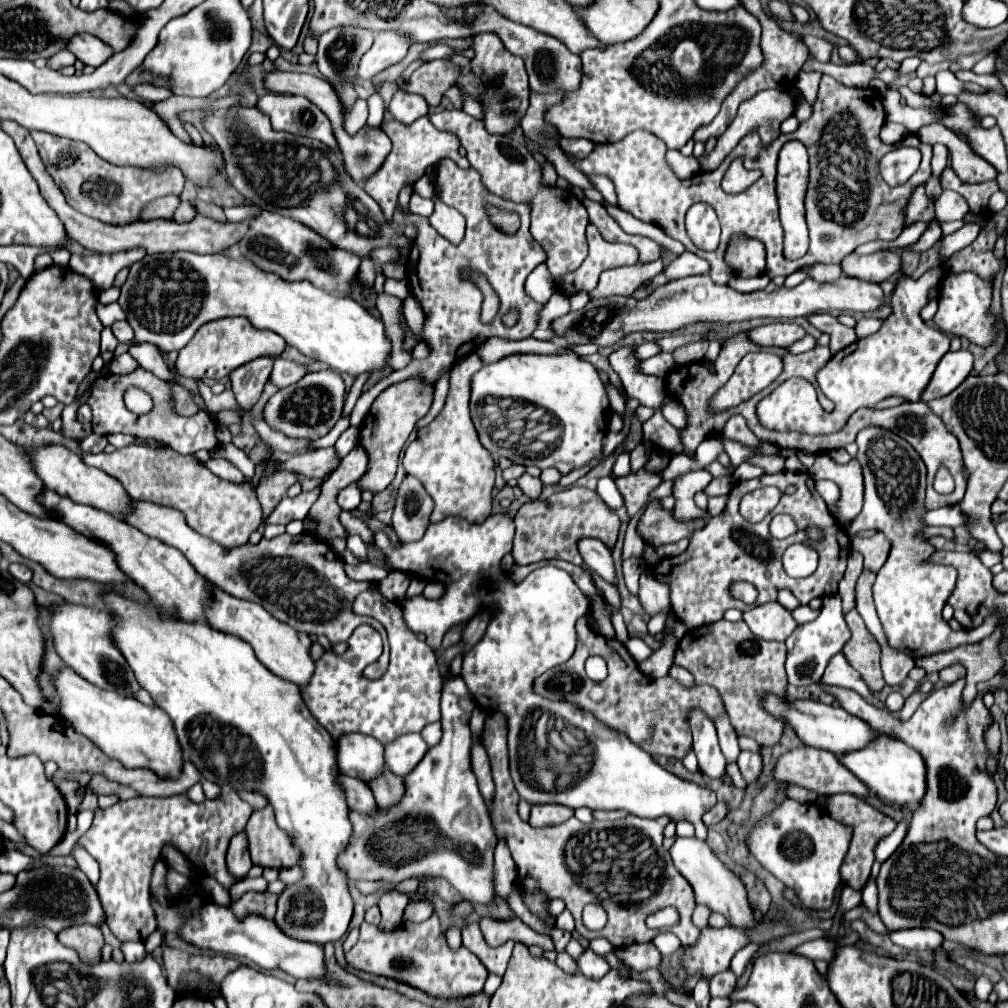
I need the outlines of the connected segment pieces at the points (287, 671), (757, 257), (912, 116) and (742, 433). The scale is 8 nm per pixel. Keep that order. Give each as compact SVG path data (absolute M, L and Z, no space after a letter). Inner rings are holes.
M215 588L215 602L213 606L207 610L205 616L207 624L211 624L217 630L235 634L237 638L245 640L247 644L251 644L251 648L255 650L255 656L279 678L289 680L297 686L307 686L313 678L315 672L315 660L311 658L311 638L303 632L295 632L291 626L275 620L271 614L265 612L263 606L249 602L249 600L239 600L227 592L223 592L221 588Z
M733 234L725 250L725 262L739 278L759 276L765 272L765 244L743 234Z
M887 90L887 92L883 94L883 108L885 108L885 114L889 114L887 118L889 118L891 122L903 124L909 132L917 132L923 124L937 122L935 116L933 116L929 110L903 106L903 104L899 102L899 92L897 92L897 90Z
M733 416L733 418L725 424L723 434L725 434L729 440L733 440L733 442L741 442L741 444L754 448L756 455L761 455L759 452L761 441L748 428L746 421L743 420L743 416Z

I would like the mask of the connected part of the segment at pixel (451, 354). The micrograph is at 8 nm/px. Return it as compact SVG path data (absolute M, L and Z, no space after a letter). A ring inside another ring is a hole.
M449 158L439 160L435 166L435 196L443 204L459 210L467 220L467 232L465 232L465 238L461 240L459 246L453 246L447 238L443 238L429 224L427 216L405 212L405 210L401 210L401 206L397 206L395 214L393 214L395 224L399 224L399 226L411 224L417 228L417 236L415 236L413 246L409 250L407 278L411 282L409 284L411 294L417 296L417 300L421 302L423 312L425 312L423 340L429 344L431 356L427 360L413 360L405 370L393 372L391 376L377 382L371 390L363 392L361 398L357 400L353 412L351 412L351 426L359 426L365 420L373 400L377 398L377 394L383 388L387 388L399 380L411 378L411 376L421 376L423 380L435 384L435 380L441 376L441 372L445 368L453 366L455 360L459 360L461 356L471 354L487 338L499 336L499 338L509 338L509 340L523 340L523 338L531 336L531 332L537 328L537 312L541 310L541 306L535 304L525 294L523 284L525 284L525 278L529 276L529 272L537 264L545 262L545 252L543 252L541 244L535 242L533 236L529 234L529 208L527 208L527 204L511 204L509 200L503 200L499 196L491 196L483 188L483 184L479 184L479 174L473 168L461 170ZM487 206L517 212L521 218L521 228L515 234L501 232L497 226L491 224L491 218L487 214ZM465 268L485 274L489 284L493 286L493 290L497 292L497 296L501 300L499 314L491 324L481 324L481 320L479 320L483 294L475 282L461 278L461 270L465 270ZM511 310L519 310L519 318L513 326L505 326L503 316L507 316Z

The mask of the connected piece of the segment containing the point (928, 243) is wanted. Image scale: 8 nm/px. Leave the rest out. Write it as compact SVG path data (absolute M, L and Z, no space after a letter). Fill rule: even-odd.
M931 222L930 226L923 234L921 234L921 238L915 242L915 246L907 246L905 250L909 250L909 252L927 252L929 248L933 248L939 240L941 240L941 229L939 230L939 224L937 222Z

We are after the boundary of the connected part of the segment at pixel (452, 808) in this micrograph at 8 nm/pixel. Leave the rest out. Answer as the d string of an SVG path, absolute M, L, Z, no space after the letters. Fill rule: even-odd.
M447 668L445 676L441 696L441 742L429 748L427 756L405 776L407 796L395 812L383 812L383 808L379 808L375 816L359 816L359 812L351 810L353 834L347 850L339 856L339 866L351 880L387 880L397 884L417 874L443 876L463 900L489 906L495 900L493 852L497 834L471 770L473 738L469 718L475 700L459 674Z

